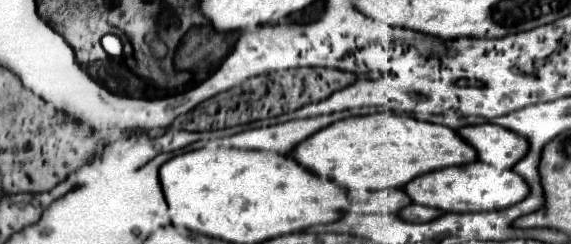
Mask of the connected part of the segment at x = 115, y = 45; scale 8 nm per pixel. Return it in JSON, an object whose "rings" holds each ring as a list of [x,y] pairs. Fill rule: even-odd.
{"rings":[[[113,34],[103,36],[101,44],[103,44],[103,48],[105,48],[105,52],[107,52],[109,56],[121,56],[121,54],[123,54],[123,44],[121,44],[121,40],[119,40],[117,36],[113,36]]]}

